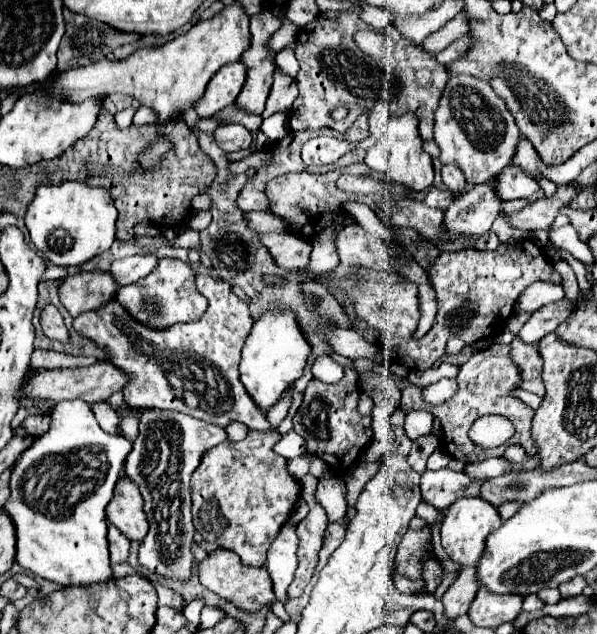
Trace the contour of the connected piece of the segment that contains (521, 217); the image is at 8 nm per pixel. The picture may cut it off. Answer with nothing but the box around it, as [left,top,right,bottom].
[499,185,579,231]

